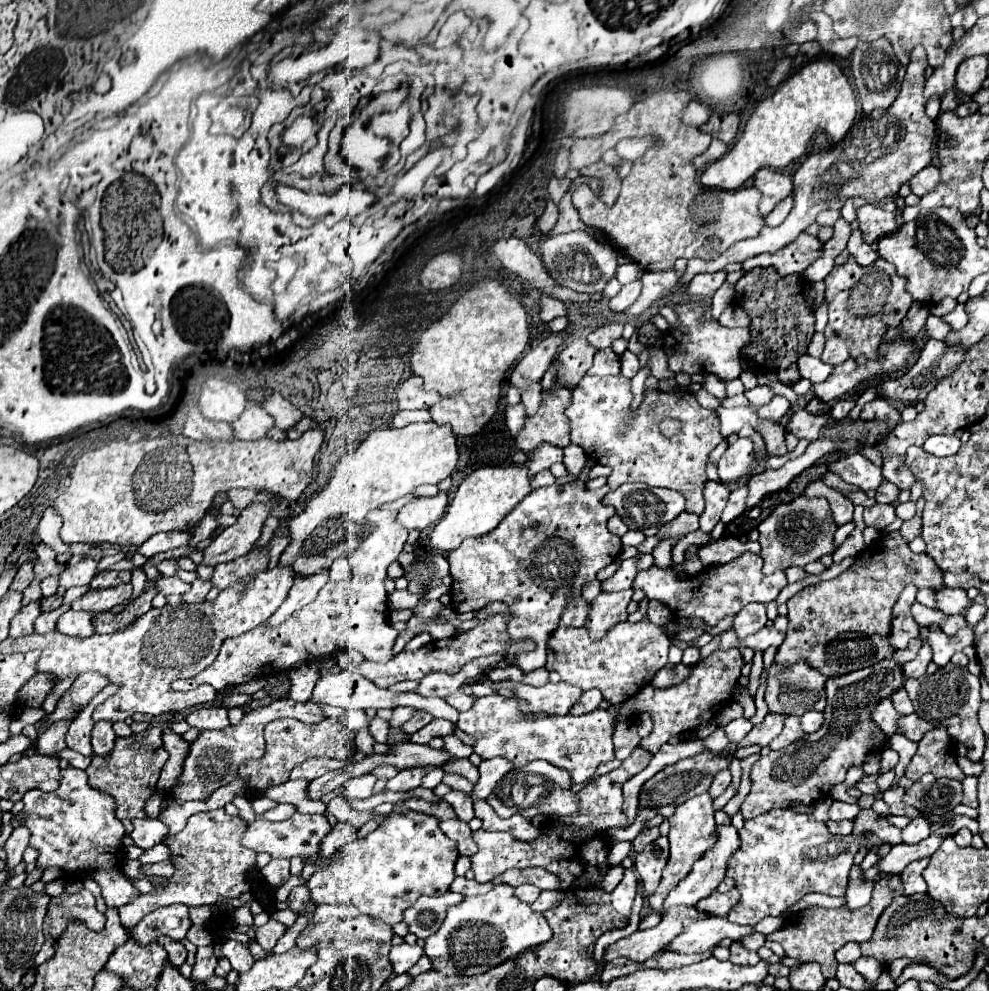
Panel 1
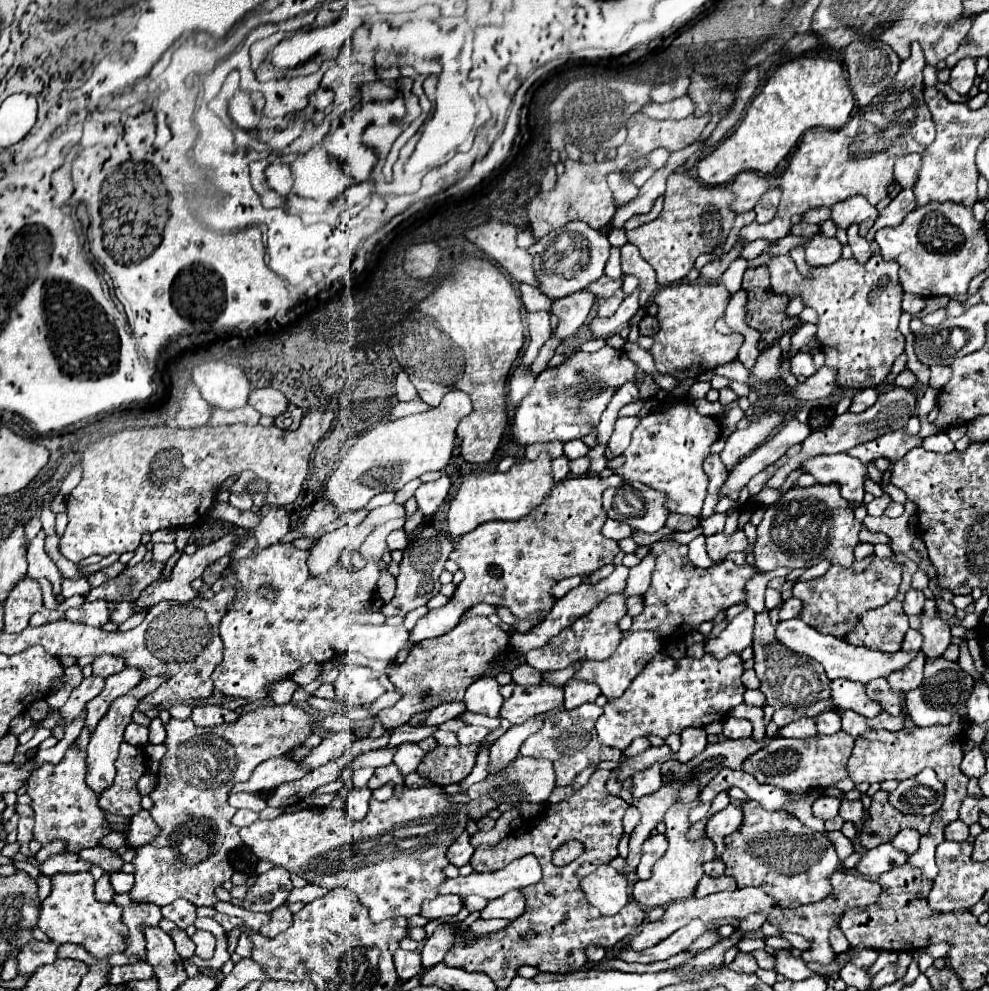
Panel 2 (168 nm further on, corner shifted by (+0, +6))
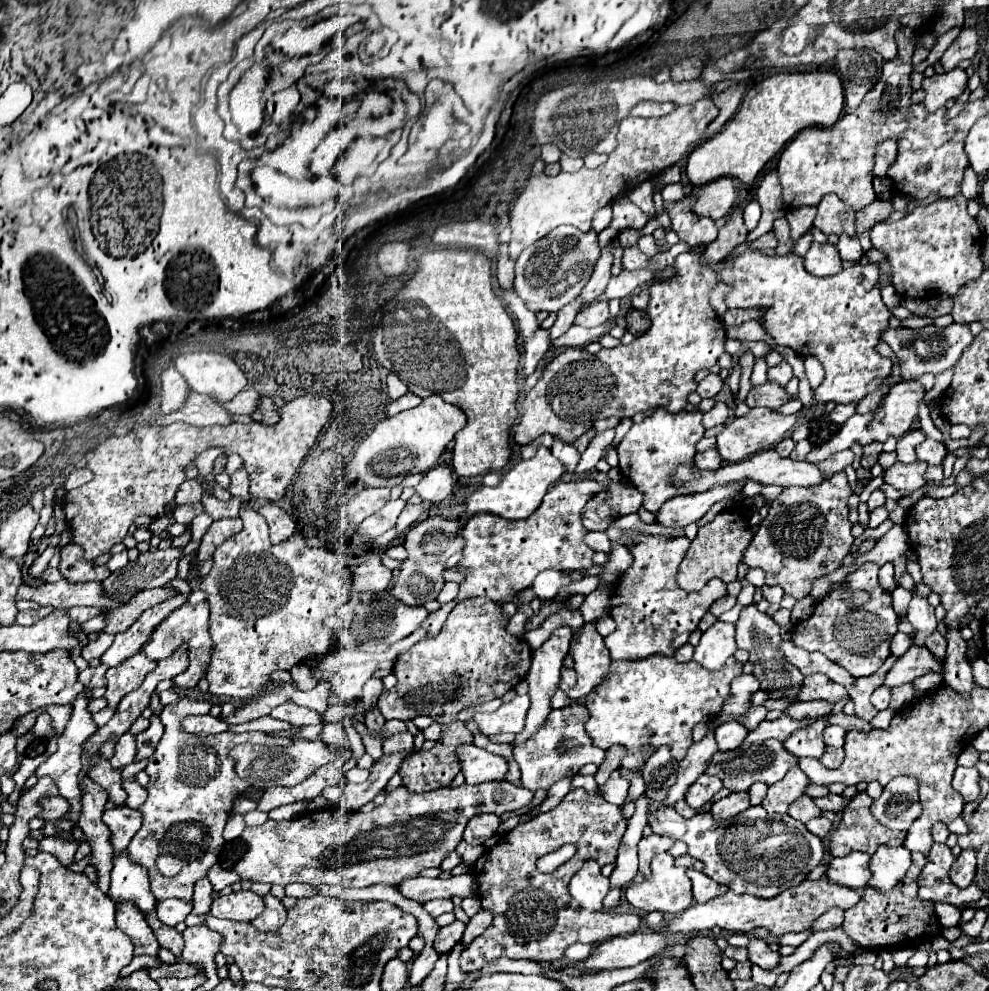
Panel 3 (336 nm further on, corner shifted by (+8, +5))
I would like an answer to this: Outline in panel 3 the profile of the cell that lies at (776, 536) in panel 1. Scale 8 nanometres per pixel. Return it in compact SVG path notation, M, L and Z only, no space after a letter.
M837 472L833 478L827 478L815 486L803 486L803 488L785 488L779 498L775 498L769 504L767 518L759 524L749 548L743 552L743 564L749 568L761 568L765 572L765 584L767 586L781 586L785 594L791 594L793 598L801 600L811 592L813 580L837 570L843 562L843 558L849 554L849 548L853 544L851 536L851 522L849 522L849 504L847 498L853 494L845 472Z

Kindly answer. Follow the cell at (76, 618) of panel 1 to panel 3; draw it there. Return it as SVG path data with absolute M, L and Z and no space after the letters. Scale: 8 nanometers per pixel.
M85 606L85 608L71 608L69 610L69 618L73 620L73 622L87 622L87 620L91 620L91 618L95 618L95 616L99 616L101 614L101 610L99 608L93 608L93 606Z

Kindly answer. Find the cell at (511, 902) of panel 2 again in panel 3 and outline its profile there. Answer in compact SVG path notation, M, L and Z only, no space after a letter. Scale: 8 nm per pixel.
M479 912L479 914L475 914L471 920L469 920L469 924L467 924L467 930L465 930L465 934L463 934L463 938L461 938L461 944L463 944L463 948L465 946L469 946L471 944L471 940L475 940L479 934L483 934L485 932L485 928L491 924L491 912Z

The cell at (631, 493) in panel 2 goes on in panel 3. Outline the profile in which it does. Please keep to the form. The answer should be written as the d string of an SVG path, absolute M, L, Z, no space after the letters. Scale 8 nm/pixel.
M597 474L595 480L605 488L595 492L583 508L583 526L589 532L603 532L609 528L611 516L625 516L641 508L643 494L637 488L613 482L607 474Z

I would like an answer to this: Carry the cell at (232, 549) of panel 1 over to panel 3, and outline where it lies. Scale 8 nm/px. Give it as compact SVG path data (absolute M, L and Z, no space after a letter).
M171 584L155 588L155 590L139 592L137 596L131 598L131 602L105 612L105 622L107 624L105 624L103 632L107 632L107 634L125 632L147 608L153 608L155 604L159 604L159 602L167 600L169 596L175 596L175 594L177 594L177 590Z

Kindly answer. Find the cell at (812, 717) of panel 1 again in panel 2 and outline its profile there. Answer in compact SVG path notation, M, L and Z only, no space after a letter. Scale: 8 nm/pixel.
M823 711L813 717L817 723L819 735L833 735L841 729L841 717L837 711Z

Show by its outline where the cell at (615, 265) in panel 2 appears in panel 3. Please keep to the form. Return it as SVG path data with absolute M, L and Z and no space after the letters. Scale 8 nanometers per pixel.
M623 196L613 204L611 226L607 230L603 230L603 234L599 234L601 248L607 246L607 242L613 238L615 232L619 232L621 228L627 228L627 224L637 224L637 228L643 228L647 224L647 216L627 196Z

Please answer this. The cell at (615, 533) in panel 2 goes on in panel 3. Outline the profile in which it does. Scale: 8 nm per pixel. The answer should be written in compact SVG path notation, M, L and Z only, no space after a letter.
M587 532L585 544L589 548L593 548L595 552L605 552L607 554L611 550L611 542L609 542L609 538L607 538L605 532Z

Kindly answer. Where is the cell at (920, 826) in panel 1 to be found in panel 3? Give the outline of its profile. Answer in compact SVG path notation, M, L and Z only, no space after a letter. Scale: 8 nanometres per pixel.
M903 846L879 848L879 852L875 852L869 860L871 878L867 882L867 888L875 888L879 892L891 890L905 876L909 864L911 864L911 854L907 848Z

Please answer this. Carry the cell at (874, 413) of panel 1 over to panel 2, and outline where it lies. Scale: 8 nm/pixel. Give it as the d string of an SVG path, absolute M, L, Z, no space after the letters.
M863 389L863 391L859 391L855 397L853 397L853 403L851 403L851 411L853 413L857 413L857 409L867 409L867 407L871 407L875 401L877 401L877 389Z

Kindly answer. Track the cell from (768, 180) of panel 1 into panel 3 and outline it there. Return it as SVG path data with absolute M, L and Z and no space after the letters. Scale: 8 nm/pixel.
M717 178L705 186L701 186L693 194L695 202L691 206L691 212L697 216L707 216L711 220L721 220L729 214L729 210L735 206L735 182L731 178Z

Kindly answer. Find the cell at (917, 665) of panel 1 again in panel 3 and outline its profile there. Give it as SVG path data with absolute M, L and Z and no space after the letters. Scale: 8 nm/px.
M879 686L873 694L871 694L871 704L879 710L885 710L887 704L889 704L889 698L891 698L891 690L887 686Z

